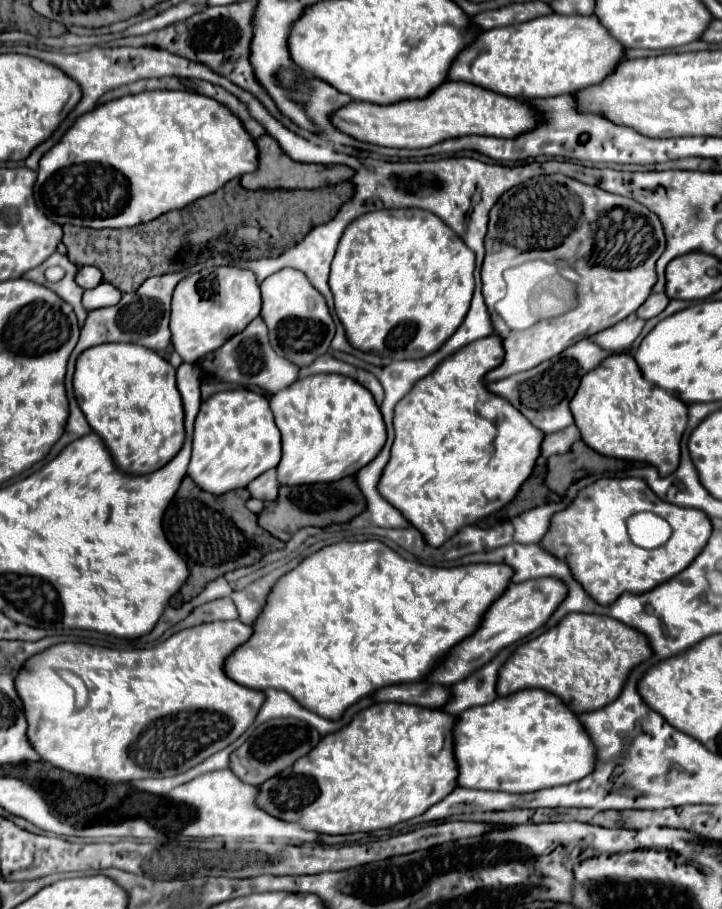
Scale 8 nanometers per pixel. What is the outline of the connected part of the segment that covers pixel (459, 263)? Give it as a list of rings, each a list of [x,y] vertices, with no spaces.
[[[402,208],[402,210],[376,210],[376,212],[368,212],[362,214],[360,218],[356,218],[354,222],[348,224],[348,228],[344,230],[334,262],[332,262],[332,270],[330,270],[330,290],[334,294],[334,310],[336,316],[340,318],[348,342],[362,350],[362,352],[384,352],[384,356],[392,358],[392,360],[406,360],[406,358],[424,358],[428,354],[432,354],[434,350],[438,350],[456,330],[458,326],[464,322],[464,316],[468,312],[470,300],[472,300],[472,290],[474,290],[474,252],[460,240],[460,236],[456,232],[452,232],[438,216],[420,210],[420,208]]]

